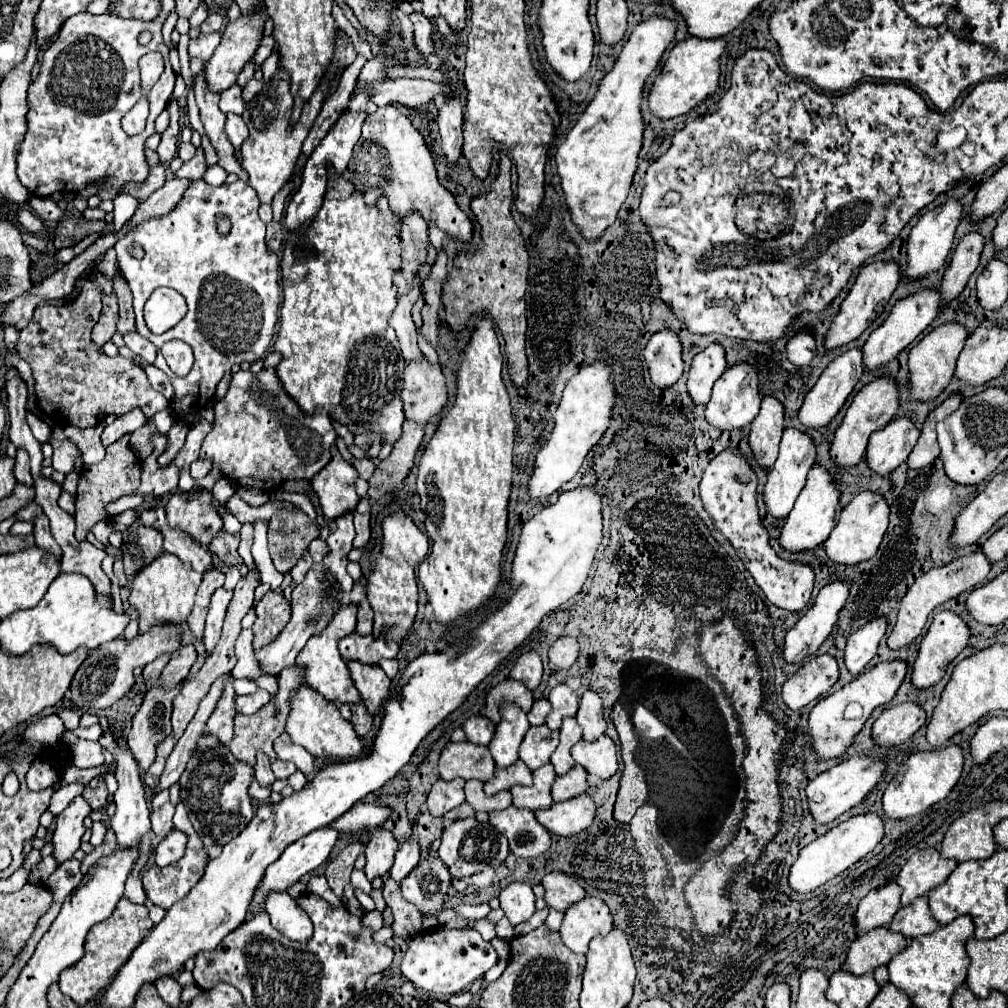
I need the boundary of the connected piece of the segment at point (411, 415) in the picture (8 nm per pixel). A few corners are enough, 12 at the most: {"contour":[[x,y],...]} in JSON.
{"contour":[[408,361],[400,399],[420,425],[440,415],[446,383],[440,363]]}

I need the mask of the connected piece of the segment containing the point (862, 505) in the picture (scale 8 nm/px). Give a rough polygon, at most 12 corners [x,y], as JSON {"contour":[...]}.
{"contour":[[856,495],[824,543],[838,565],[876,555],[890,507],[882,495]]}

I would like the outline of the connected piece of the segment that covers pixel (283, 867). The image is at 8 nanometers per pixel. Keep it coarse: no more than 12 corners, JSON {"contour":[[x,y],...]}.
{"contour":[[322,827],[294,841],[250,903],[262,909],[270,891],[286,891],[330,857],[338,831]]}

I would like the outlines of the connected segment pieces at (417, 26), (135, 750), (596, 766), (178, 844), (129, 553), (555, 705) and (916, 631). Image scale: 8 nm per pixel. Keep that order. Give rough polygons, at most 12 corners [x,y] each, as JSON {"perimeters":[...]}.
{"perimeters":[[[420,11],[414,23],[414,43],[424,55],[434,53],[432,25]],[[180,685],[152,687],[126,741],[142,773],[172,733]],[[608,735],[580,739],[572,757],[598,779],[618,769],[616,745]],[[174,829],[156,847],[156,865],[166,867],[186,851],[186,835]],[[138,519],[122,533],[126,577],[162,555],[162,533]],[[566,683],[550,691],[550,729],[558,729],[562,717],[574,717],[578,695]],[[984,553],[930,569],[900,601],[890,649],[910,645],[928,615],[980,585]]]}

